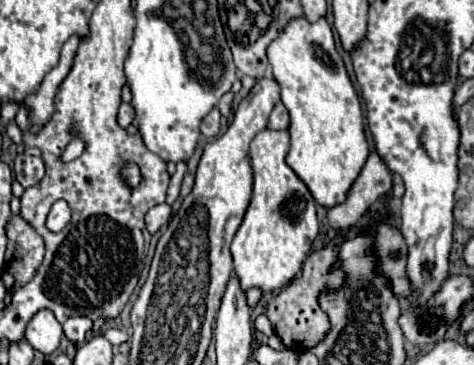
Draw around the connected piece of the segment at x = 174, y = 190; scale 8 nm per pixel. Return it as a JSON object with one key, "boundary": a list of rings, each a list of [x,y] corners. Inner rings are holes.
{"boundary":[[[185,161],[177,163],[177,171],[175,171],[175,175],[171,177],[169,191],[167,191],[167,203],[169,203],[169,205],[173,205],[173,201],[175,201],[175,199],[177,199],[177,197],[180,195],[181,181],[183,181],[185,171],[187,171],[187,163],[185,163]]]}

